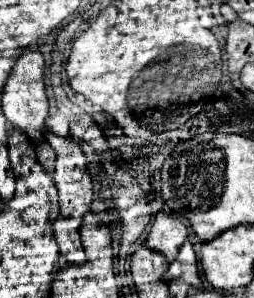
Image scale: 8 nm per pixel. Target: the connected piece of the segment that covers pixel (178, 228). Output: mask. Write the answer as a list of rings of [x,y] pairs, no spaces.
[[[157,213],[145,245],[151,247],[153,251],[163,253],[169,261],[173,261],[185,239],[187,239],[187,227],[181,223],[177,215]]]

